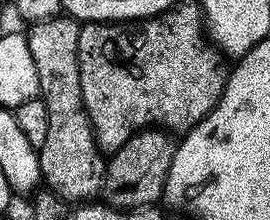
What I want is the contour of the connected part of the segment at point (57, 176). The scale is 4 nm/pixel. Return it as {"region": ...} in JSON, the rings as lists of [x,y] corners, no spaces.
{"region":[[[70,16],[50,18],[34,23],[26,31],[29,52],[33,55],[33,64],[37,68],[39,97],[45,108],[49,108],[49,132],[45,144],[38,151],[42,185],[61,196],[68,204],[86,204],[98,199],[103,192],[103,173],[107,171],[104,151],[99,149],[87,109],[81,96],[81,72],[79,71],[79,32],[81,26]]]}

